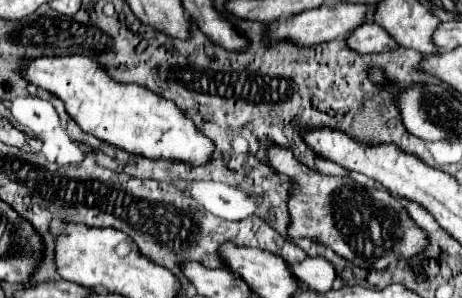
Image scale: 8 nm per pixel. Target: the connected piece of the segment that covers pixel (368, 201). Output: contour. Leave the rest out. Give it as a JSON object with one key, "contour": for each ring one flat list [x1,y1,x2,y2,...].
{"contour":[[266,142,260,146,268,152,268,166,290,178,288,238,312,238,362,270,384,270,392,262,424,252,430,244,428,232,410,220,406,208,386,188,364,188,350,176,320,174,300,164,288,148]]}

